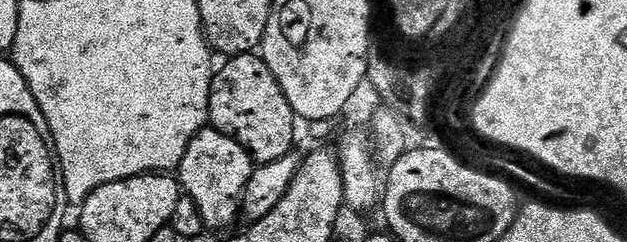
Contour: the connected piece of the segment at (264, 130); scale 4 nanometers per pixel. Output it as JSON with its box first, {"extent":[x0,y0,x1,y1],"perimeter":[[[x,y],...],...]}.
{"extent":[209,53,297,164],"perimeter":[[[255,53],[236,55],[228,58],[223,68],[214,72],[211,80],[211,96],[209,97],[209,123],[215,130],[233,137],[251,155],[256,164],[272,163],[281,157],[292,154],[295,143],[295,123],[297,116],[289,105],[281,85],[277,85],[277,77],[265,65],[262,57]]]}

